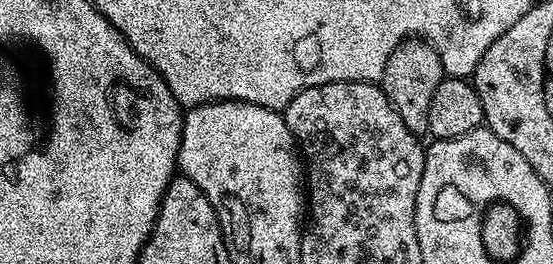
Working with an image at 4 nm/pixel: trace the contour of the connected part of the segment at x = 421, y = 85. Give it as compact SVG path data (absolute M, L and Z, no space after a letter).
M411 37L404 39L399 47L388 57L380 80L382 92L388 97L392 109L400 113L400 121L408 125L414 135L425 136L428 132L428 108L432 106L432 93L442 84L444 72L442 62L431 43L424 39Z

